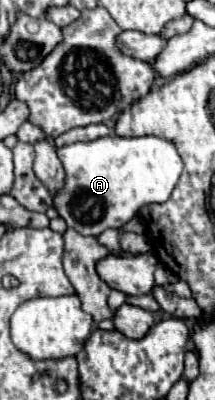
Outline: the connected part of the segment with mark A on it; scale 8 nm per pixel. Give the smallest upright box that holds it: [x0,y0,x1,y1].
[53,136,183,236]

